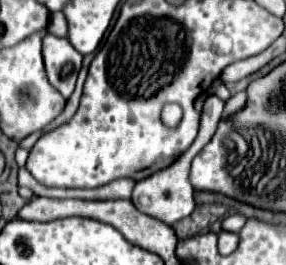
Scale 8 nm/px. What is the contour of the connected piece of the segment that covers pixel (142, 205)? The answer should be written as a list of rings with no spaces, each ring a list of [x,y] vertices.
[[[197,136],[195,142],[165,170],[159,170],[157,174],[151,174],[149,178],[137,182],[135,190],[133,190],[133,204],[137,206],[137,210],[165,222],[165,224],[175,224],[177,220],[189,216],[195,208],[195,200],[193,200],[193,186],[189,182],[189,168],[191,168],[191,160],[195,158],[195,154],[209,142],[209,138]]]

